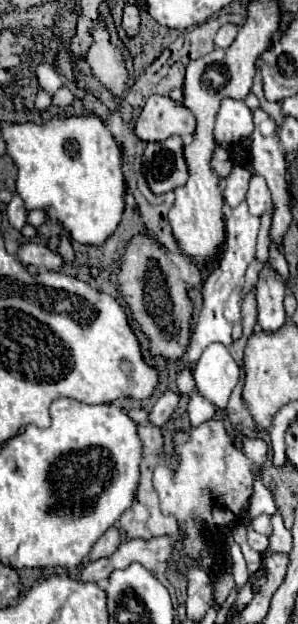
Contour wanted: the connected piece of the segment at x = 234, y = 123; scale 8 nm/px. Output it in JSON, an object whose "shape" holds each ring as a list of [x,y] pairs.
{"shape":[[[223,100],[217,122],[215,122],[215,140],[221,148],[227,148],[235,140],[249,138],[253,132],[251,110],[243,100]]]}

